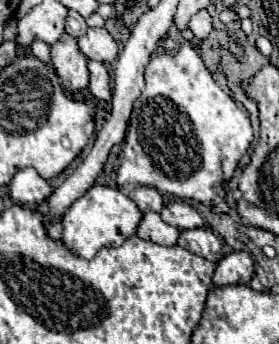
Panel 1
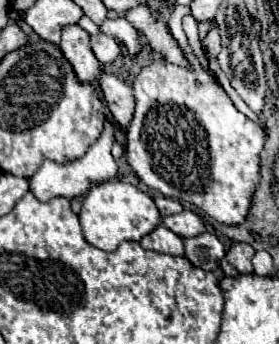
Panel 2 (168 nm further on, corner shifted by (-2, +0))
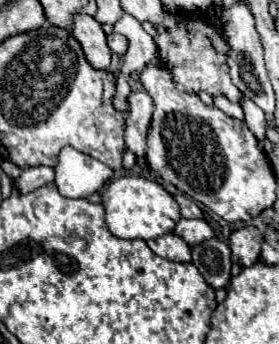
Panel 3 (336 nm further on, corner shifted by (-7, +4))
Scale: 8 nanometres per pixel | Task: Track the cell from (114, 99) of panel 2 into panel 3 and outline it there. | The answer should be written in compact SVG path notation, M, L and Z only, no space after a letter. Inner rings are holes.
M131 92L127 102L129 102L129 116L125 122L125 144L135 156L143 158L147 150L147 134L155 104L147 92Z

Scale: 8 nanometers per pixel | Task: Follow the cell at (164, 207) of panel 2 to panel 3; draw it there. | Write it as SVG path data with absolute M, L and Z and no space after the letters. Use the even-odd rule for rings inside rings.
M175 196L175 200L177 200L179 206L181 206L181 216L183 216L183 218L203 218L201 208L199 208L191 198Z

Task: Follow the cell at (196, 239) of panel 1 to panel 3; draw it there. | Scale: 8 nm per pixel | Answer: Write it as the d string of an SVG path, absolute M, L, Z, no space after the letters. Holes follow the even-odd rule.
M211 238L203 244L197 244L191 248L193 264L205 278L205 282L219 290L227 288L231 282L231 250L225 242Z

